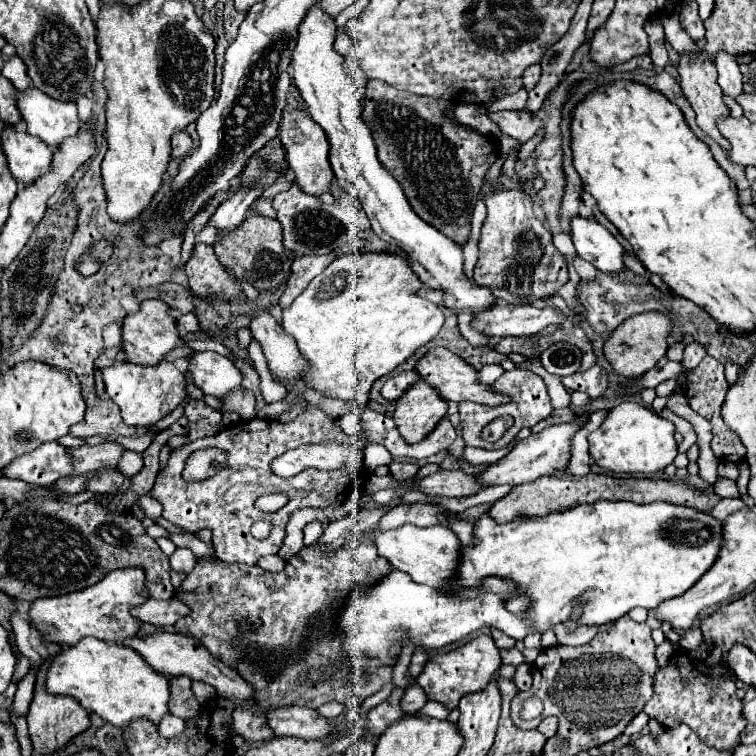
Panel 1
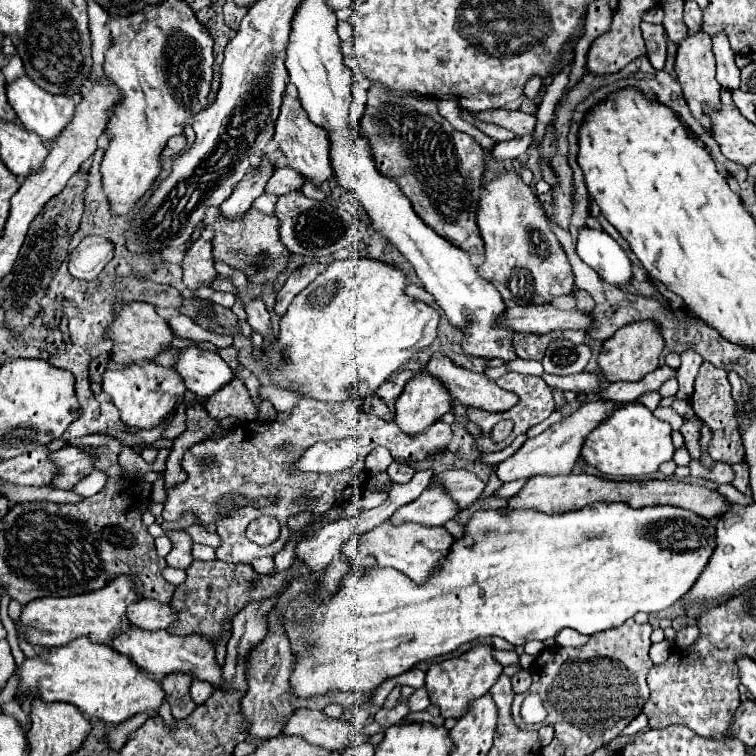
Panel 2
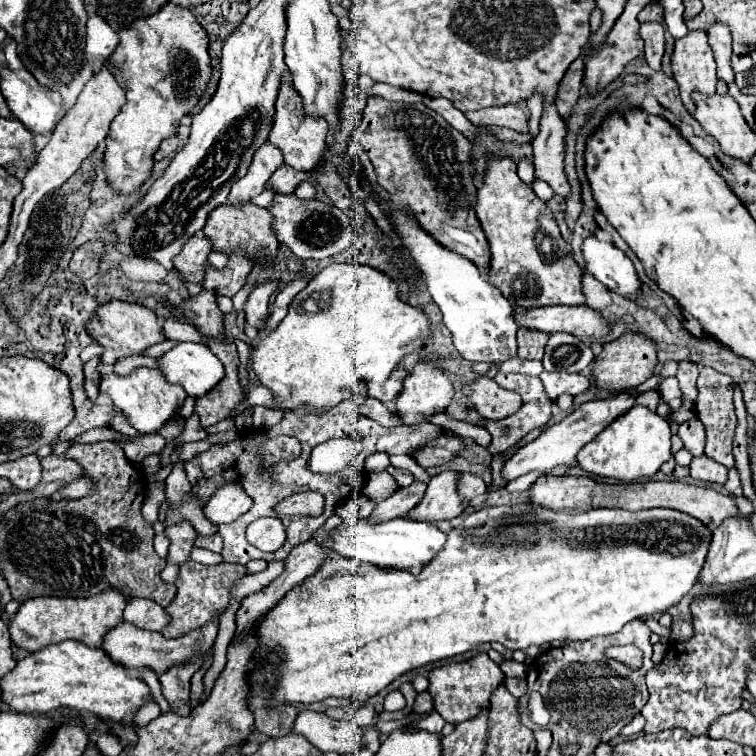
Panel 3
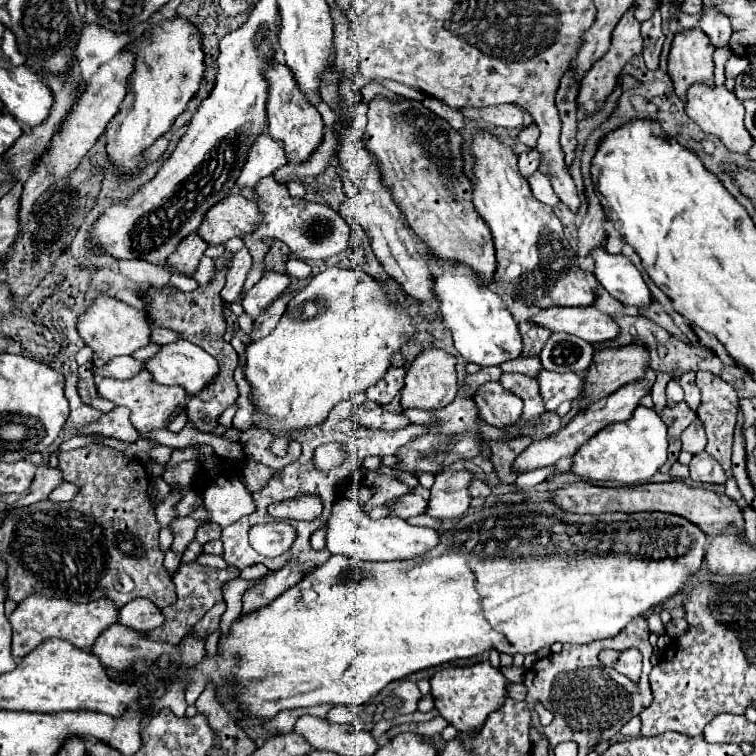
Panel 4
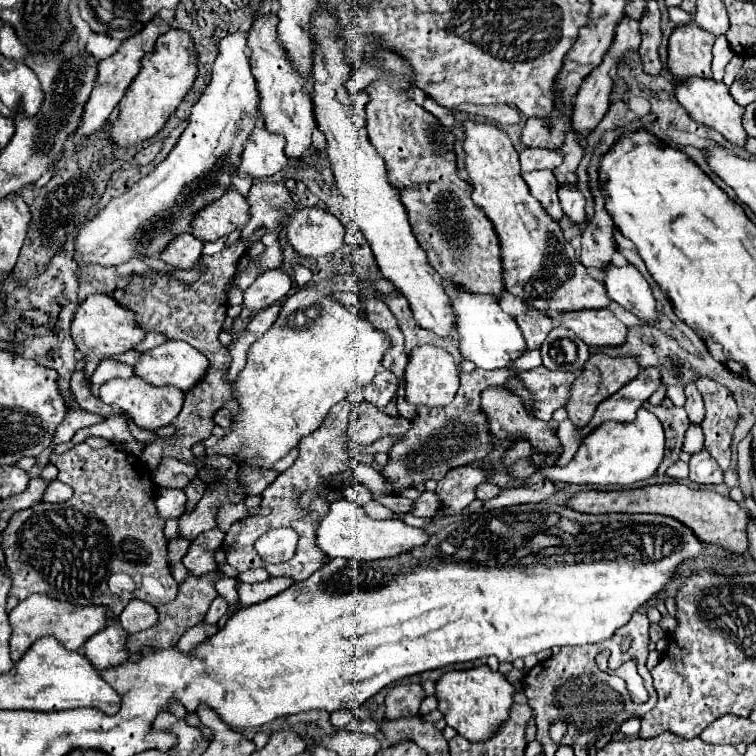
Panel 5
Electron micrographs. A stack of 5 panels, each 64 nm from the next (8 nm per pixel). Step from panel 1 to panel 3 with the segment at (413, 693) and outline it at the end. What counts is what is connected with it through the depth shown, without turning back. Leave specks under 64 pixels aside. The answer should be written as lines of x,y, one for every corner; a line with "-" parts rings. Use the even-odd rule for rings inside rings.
420,692
414,700
414,712
422,714
422,712
430,712
432,710
432,698
428,692

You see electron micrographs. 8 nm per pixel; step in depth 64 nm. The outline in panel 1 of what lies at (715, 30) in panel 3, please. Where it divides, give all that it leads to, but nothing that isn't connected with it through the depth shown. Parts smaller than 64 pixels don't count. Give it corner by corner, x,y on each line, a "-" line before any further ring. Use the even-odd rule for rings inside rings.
720,52
716,56
716,68
718,68
718,84
722,92
736,100
742,94
742,74
738,70
734,56

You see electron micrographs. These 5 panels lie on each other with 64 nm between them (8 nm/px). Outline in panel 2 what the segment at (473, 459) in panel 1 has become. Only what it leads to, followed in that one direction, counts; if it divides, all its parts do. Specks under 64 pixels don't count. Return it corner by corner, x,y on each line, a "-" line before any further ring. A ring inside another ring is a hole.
520,434
520,436
518,436
510,446
506,446
506,448
504,448
504,450
500,450
500,452
486,452
486,454
480,454
480,458
478,458
478,460
480,460
482,464
490,464
490,466
500,464
500,462
502,462
502,460
506,460
508,456
512,456
516,448
520,448
520,446
522,446
524,436
526,436
526,434

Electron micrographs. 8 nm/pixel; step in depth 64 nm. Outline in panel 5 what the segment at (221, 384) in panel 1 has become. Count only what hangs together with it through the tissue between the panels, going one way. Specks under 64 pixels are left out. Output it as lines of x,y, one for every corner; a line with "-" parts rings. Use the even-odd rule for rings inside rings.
168,340
166,344
148,350
134,364
136,376
156,386
176,386
184,392
200,382
200,376
208,372
208,360
196,352
188,342

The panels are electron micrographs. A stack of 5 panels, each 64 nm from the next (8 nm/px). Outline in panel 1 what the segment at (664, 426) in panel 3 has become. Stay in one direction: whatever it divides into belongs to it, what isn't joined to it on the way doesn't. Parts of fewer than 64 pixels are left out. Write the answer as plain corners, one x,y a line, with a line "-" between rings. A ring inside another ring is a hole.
622,402
614,406
602,426
588,436
590,456
598,466
624,474
654,474
664,470
678,454
674,424
644,404

